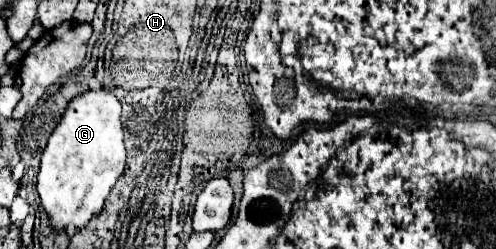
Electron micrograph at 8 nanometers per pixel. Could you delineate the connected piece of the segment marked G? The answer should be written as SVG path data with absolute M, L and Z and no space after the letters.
M89 89L73 97L47 139L37 177L41 205L49 213L51 225L55 229L65 229L67 225L87 225L89 219L103 209L103 203L111 187L123 175L123 169L125 147L119 99L105 89Z

